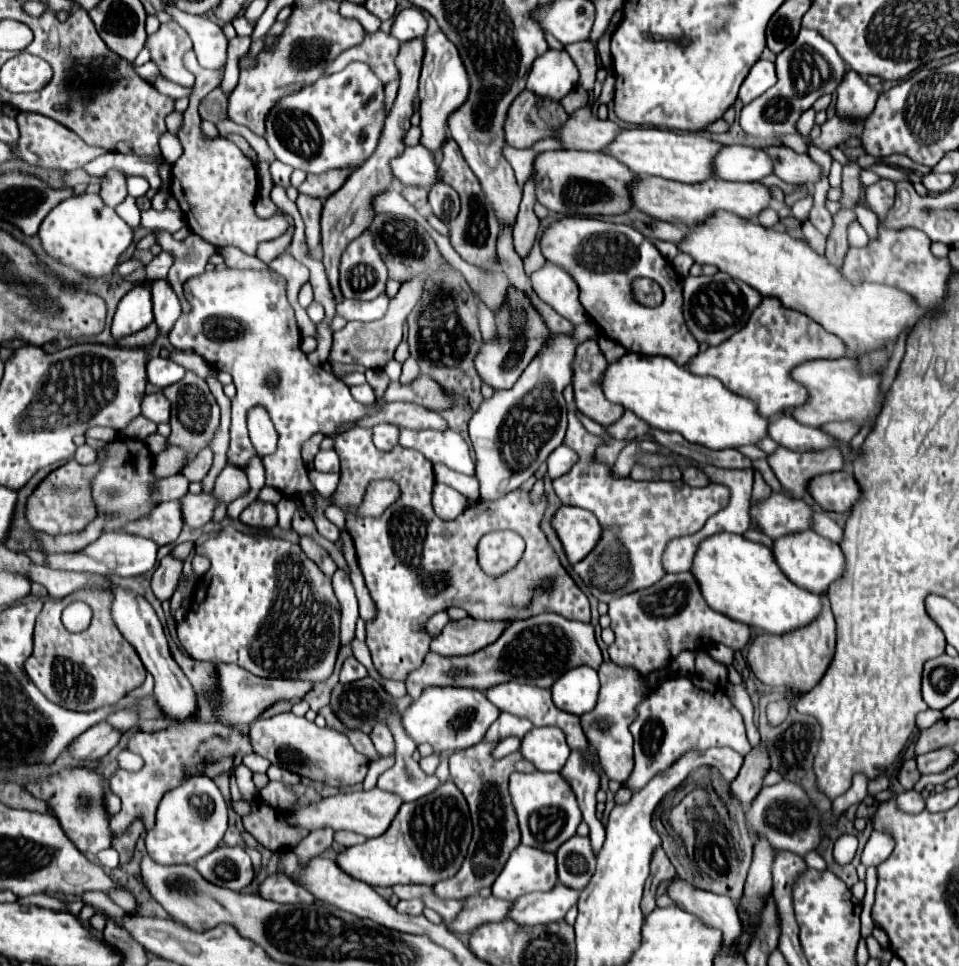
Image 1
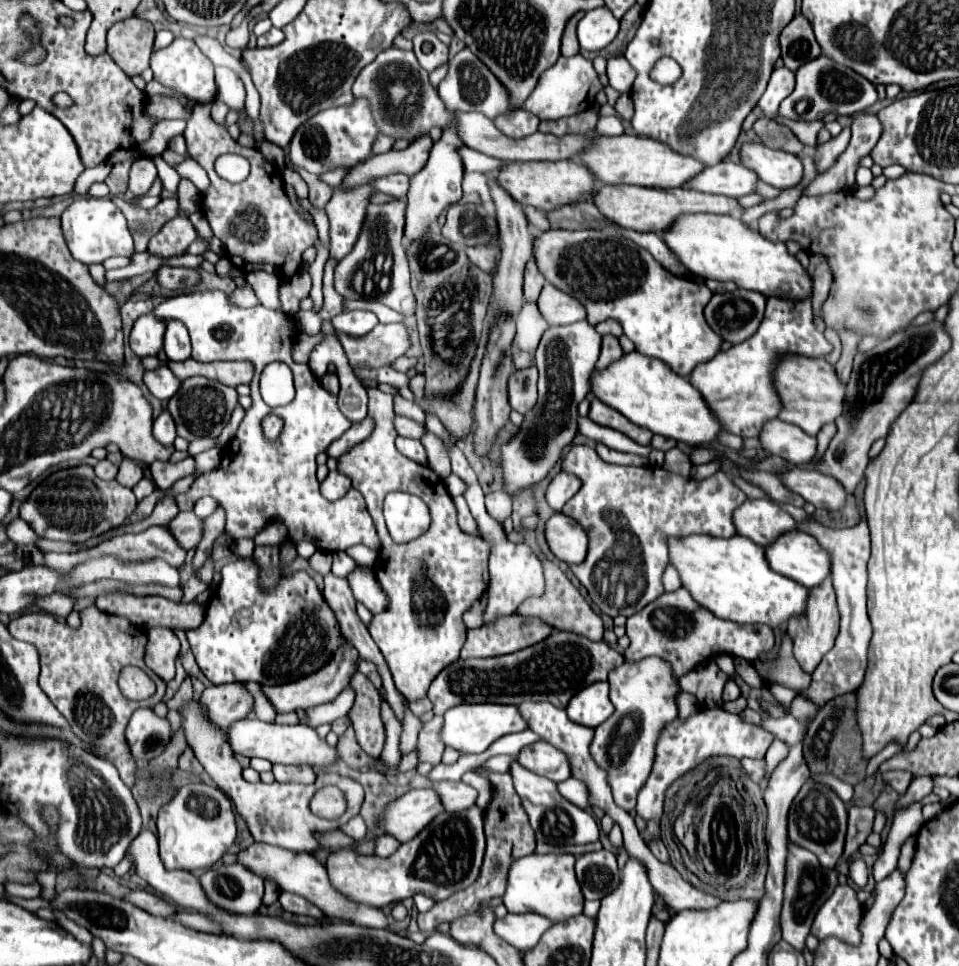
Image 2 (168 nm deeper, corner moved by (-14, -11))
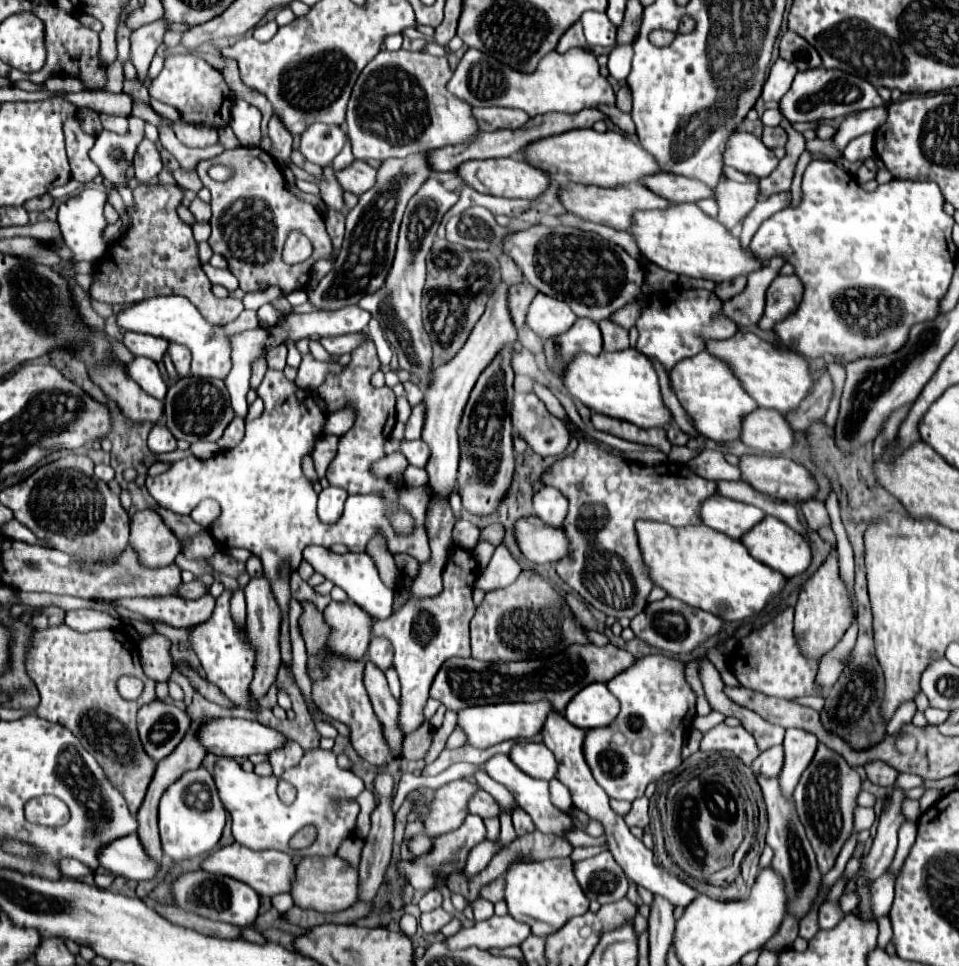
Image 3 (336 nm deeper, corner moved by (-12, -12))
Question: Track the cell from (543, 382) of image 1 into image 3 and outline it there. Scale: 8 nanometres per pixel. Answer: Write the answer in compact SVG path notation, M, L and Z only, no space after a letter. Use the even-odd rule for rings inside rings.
M578 318L574 322L574 326L564 332L562 336L550 338L544 344L544 354L546 354L546 364L548 370L560 378L564 368L568 366L570 358L576 352L588 352L588 354L600 354L602 352L602 334L596 322L586 320L586 318Z

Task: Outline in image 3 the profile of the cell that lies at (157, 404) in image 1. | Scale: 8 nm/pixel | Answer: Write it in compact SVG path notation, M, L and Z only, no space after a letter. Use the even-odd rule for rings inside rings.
M154 424L148 436L148 448L154 454L164 454L176 450L176 438L170 436L170 430L164 424Z

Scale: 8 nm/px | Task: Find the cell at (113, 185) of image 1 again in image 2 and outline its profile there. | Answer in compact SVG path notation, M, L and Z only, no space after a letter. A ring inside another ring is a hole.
M148 157L136 159L130 167L130 179L128 179L130 195L144 197L150 191L156 177L158 177L158 171L156 171L156 165L152 159L148 159Z

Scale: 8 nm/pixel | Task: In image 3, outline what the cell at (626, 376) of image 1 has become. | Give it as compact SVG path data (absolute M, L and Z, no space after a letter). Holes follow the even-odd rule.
M636 348L600 352L598 356L578 352L562 374L562 384L572 398L580 400L584 406L598 414L628 420L640 428L662 428L670 420L670 412L660 398L654 366L650 358L642 356L642 352L638 352Z

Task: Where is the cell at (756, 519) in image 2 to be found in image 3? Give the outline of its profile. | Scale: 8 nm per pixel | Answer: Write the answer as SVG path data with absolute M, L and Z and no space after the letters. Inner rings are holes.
M716 494L716 496L702 500L698 516L702 524L730 538L740 538L754 524L758 524L766 514L758 508L752 508L750 504L742 504L738 500L730 500L730 498Z

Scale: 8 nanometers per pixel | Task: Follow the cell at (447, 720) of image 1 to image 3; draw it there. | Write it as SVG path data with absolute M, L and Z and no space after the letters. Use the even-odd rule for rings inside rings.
M548 700L538 702L504 702L504 704L490 704L490 706L472 706L458 712L458 724L464 728L468 736L468 744L476 748L486 748L498 744L502 740L516 740L516 738L532 738L536 736L548 714L556 712Z

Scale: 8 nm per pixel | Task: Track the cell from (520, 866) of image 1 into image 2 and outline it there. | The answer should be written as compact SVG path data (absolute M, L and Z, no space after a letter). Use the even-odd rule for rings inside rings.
M532 853L516 859L508 873L508 889L504 893L504 905L508 913L540 913L552 921L566 921L582 913L584 897L574 875L576 857L570 853Z

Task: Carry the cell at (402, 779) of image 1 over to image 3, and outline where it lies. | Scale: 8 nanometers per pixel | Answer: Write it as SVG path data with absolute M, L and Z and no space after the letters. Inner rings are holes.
M480 790L470 800L470 812L472 814L478 814L482 818L492 818L492 816L500 816L502 814L502 808L500 808L500 804L488 792Z

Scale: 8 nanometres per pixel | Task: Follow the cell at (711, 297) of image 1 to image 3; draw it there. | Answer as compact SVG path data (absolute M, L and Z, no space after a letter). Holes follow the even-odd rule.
M772 258L768 268L760 268L748 274L748 286L742 294L724 302L724 314L738 326L756 326L764 314L764 294L770 282L782 268L782 258Z

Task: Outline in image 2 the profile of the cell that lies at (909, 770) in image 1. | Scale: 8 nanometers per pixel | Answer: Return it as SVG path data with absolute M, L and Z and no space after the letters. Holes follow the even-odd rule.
M888 771L888 773L884 773L882 777L884 777L886 783L892 785L900 795L906 793L906 789L910 787L910 783L912 783L912 779L914 779L914 775L912 775L910 771Z

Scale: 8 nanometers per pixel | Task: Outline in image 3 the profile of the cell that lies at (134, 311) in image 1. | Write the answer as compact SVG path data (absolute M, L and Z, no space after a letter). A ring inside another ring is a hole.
M126 332L122 344L134 354L134 356L146 356L154 362L160 362L168 344L166 340L158 340L156 336L138 336L138 332Z

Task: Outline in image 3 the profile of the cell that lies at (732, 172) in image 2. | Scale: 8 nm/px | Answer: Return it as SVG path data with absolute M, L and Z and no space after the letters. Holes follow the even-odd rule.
M656 172L654 176L646 176L642 180L646 188L650 188L654 194L672 200L672 202L698 202L702 198L712 198L714 190L706 188L698 180L690 180L684 176L674 176L668 172Z

